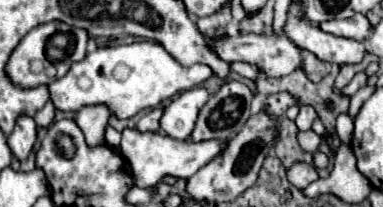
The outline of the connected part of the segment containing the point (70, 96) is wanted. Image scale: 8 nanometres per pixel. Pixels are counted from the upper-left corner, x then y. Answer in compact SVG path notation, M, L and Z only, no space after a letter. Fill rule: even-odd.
M142 40L124 46L96 48L94 52L86 54L84 60L74 62L66 76L50 82L48 90L56 110L76 114L78 108L106 104L110 108L110 114L114 114L118 120L128 120L140 110L156 108L174 94L198 86L210 76L212 70L208 66L194 64L190 68L184 68L158 42Z

